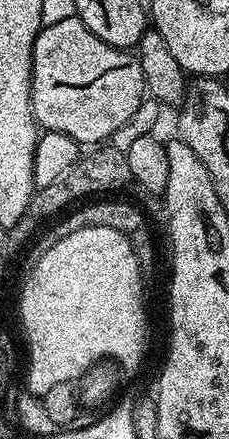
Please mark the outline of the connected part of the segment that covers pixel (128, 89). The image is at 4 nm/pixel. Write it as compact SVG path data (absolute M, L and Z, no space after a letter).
M77 17L40 30L31 54L31 111L43 131L65 133L81 145L99 145L144 101L142 67L130 50L101 41Z

